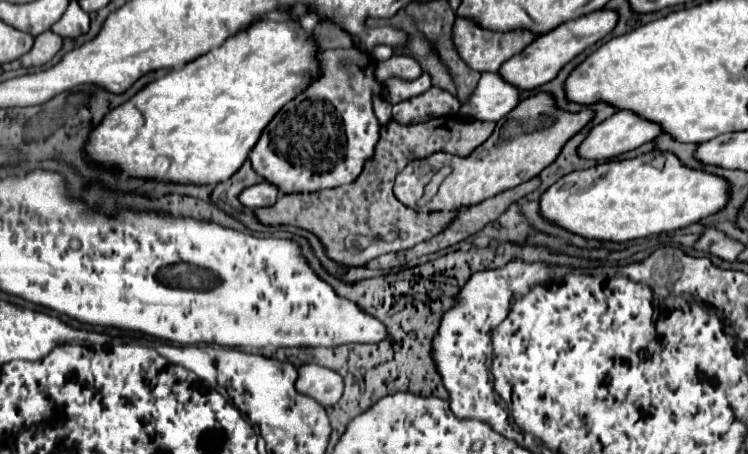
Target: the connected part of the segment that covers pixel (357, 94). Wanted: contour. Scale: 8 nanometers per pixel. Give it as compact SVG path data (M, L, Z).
M336 48L320 54L320 60L322 76L272 118L250 152L252 168L284 194L352 184L380 140L372 98L382 94L382 84L376 80L374 58L358 48Z

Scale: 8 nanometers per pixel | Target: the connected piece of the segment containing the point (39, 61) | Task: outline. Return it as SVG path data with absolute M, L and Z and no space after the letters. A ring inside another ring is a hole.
M52 30L42 32L42 34L36 36L34 48L20 58L20 64L22 64L24 68L44 66L44 64L48 64L48 62L58 54L60 48L62 48L62 38L60 38L58 34L54 34Z

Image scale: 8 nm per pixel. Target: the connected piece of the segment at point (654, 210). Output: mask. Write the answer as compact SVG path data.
M652 150L652 152L636 156L636 158L608 160L608 162L596 164L588 170L580 170L580 172L562 176L556 184L552 184L542 194L540 210L552 222L556 222L556 224L564 226L566 230L576 232L584 238L624 242L624 240L644 238L648 234L678 230L678 228L690 226L694 222L700 222L702 218L720 212L728 204L730 190L732 190L732 184L726 178L716 176L706 170L700 170L700 168L690 168L672 152Z

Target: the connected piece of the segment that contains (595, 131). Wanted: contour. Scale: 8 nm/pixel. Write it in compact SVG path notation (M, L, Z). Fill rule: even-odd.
M618 110L614 116L590 130L578 152L582 158L608 160L654 140L660 132L662 128L658 122L646 120L632 110Z

